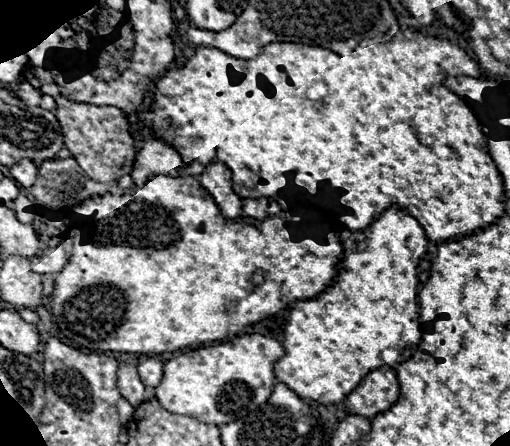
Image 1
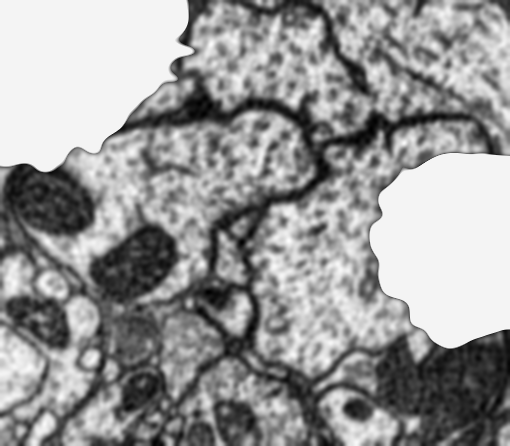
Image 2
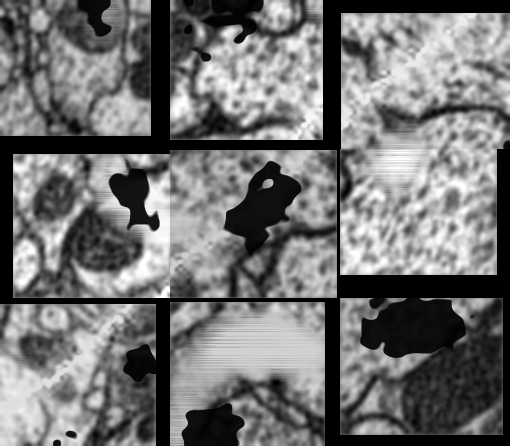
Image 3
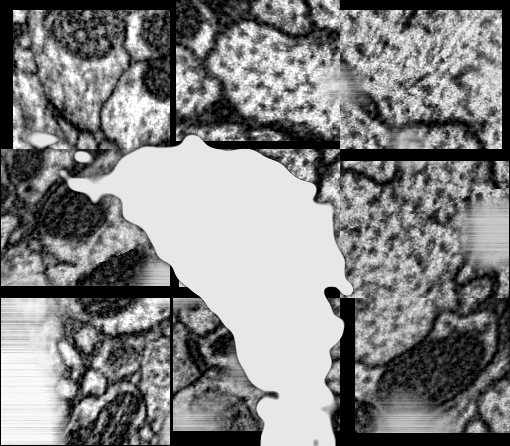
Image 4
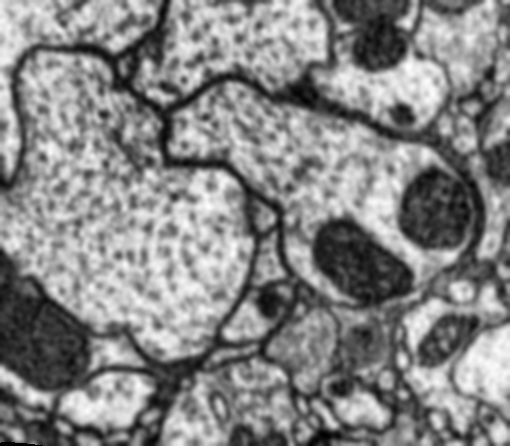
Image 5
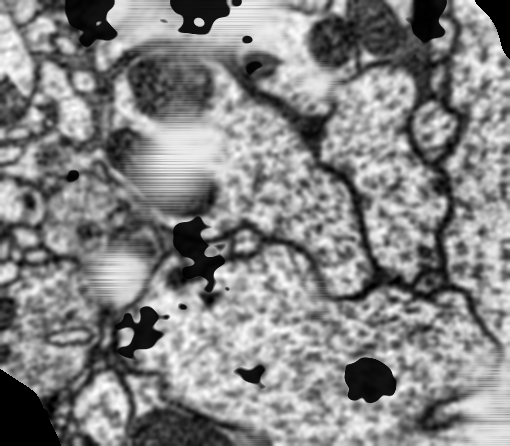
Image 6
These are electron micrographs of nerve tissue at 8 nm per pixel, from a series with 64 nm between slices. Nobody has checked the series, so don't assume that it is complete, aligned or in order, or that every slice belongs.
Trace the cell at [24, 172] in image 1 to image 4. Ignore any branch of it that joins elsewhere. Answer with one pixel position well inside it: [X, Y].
[92, 383]

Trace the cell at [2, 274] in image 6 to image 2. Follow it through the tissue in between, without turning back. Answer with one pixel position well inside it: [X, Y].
[173, 427]

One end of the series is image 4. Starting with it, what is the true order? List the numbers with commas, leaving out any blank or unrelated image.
4, 1, 2, 3, 5, 6

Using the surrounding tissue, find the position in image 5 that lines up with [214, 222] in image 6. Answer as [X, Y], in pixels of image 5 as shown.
[294, 238]

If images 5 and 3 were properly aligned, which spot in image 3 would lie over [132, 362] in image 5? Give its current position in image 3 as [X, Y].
[369, 408]

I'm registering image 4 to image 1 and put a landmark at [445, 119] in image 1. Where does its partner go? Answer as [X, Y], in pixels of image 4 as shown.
[444, 239]

